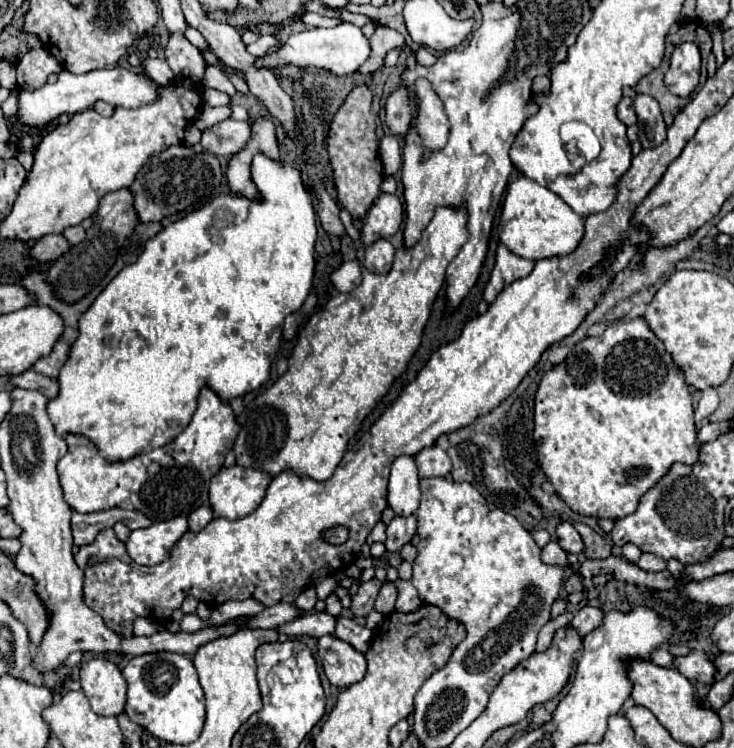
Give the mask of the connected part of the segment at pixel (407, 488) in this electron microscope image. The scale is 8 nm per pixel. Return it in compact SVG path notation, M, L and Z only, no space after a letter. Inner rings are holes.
M397 457L391 465L387 503L395 515L409 517L419 507L419 475L413 457Z

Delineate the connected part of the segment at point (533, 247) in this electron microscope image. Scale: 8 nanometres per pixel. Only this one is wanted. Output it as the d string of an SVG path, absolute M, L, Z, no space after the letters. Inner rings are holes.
M519 177L509 183L507 195L499 219L499 241L515 255L525 259L545 259L549 255L567 255L575 251L581 241L583 229L581 219L559 195L533 183L531 179Z

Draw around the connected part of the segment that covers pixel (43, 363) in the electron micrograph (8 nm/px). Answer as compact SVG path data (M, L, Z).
M57 341L57 345L53 347L51 355L39 359L35 365L33 365L33 371L45 375L45 377L57 377L61 367L65 365L65 359L67 359L67 353L69 353L69 345L65 341Z

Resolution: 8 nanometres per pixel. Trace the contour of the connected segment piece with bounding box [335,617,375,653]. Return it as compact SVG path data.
M337 617L337 631L335 635L343 641L347 641L349 645L353 645L357 651L365 653L373 641L373 629L367 629L359 623L355 623L349 617Z

